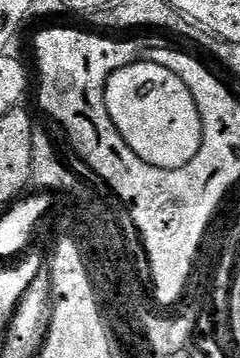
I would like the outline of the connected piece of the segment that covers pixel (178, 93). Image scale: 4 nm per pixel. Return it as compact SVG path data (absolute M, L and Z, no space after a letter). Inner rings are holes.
M155 62L147 63L131 64L128 68L117 70L109 78L106 93L111 126L118 139L124 140L131 147L132 153L146 164L158 168L180 168L197 154L203 141L203 123L181 77L165 70L165 66L159 66Z

